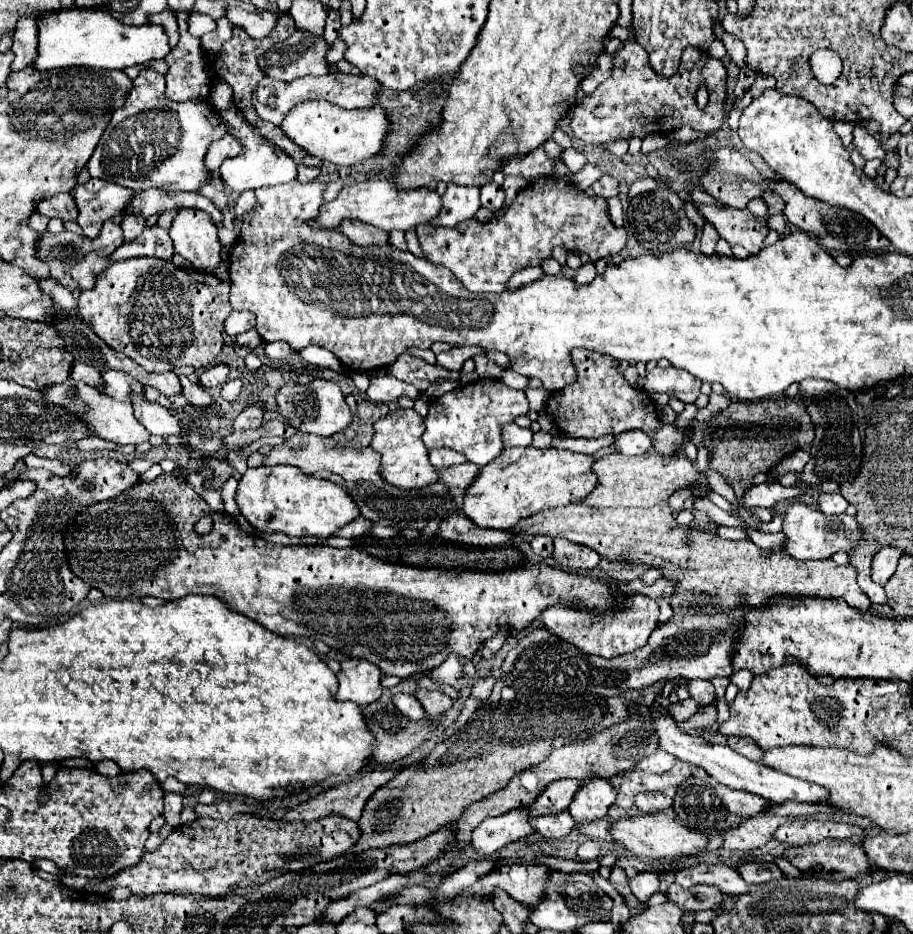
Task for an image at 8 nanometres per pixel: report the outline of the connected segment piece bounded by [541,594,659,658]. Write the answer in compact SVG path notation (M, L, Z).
M635 594L629 600L633 602L631 606L633 610L631 608L623 610L621 614L617 614L617 618L589 618L589 614L581 614L579 610L569 610L569 606L551 606L549 610L545 610L545 614L541 614L541 626L549 630L553 636L573 644L575 648L587 654L615 658L643 646L649 634L655 630L659 618L659 604L649 596Z

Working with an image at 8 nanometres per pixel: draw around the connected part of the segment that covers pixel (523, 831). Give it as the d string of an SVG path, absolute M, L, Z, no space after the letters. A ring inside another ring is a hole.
M517 808L503 816L487 818L485 822L481 822L471 834L471 846L479 856L487 858L501 850L503 846L529 836L531 832L535 830L527 820L525 808Z

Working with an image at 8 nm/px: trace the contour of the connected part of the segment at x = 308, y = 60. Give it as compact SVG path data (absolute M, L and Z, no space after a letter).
M297 30L293 36L289 36L287 40L283 42L277 42L273 44L261 58L259 58L259 66L261 70L265 70L267 76L271 78L277 78L277 80L285 80L285 82L291 82L295 78L301 78L301 76L323 76L329 72L329 62L327 62L327 52L331 50L331 46L325 42L325 36L313 36L311 32L303 32L303 30Z

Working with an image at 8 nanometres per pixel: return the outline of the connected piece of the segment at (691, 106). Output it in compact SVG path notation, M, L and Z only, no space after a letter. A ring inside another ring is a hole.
M629 40L619 52L615 52L611 76L601 82L593 94L587 94L577 102L569 116L569 128L575 138L593 146L603 146L617 138L629 138L631 134L639 138L645 138L647 134L667 134L683 124L691 124L697 132L715 132L725 118L725 76L727 72L721 60L711 58L693 46L685 48L677 74L661 76L651 68L645 48L635 40ZM701 82L709 88L709 104L703 110L695 104L695 90Z

